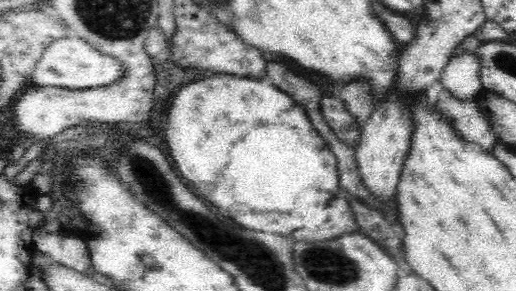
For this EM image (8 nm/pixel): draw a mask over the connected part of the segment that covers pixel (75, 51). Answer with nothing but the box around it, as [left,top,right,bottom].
[31,35,122,89]

